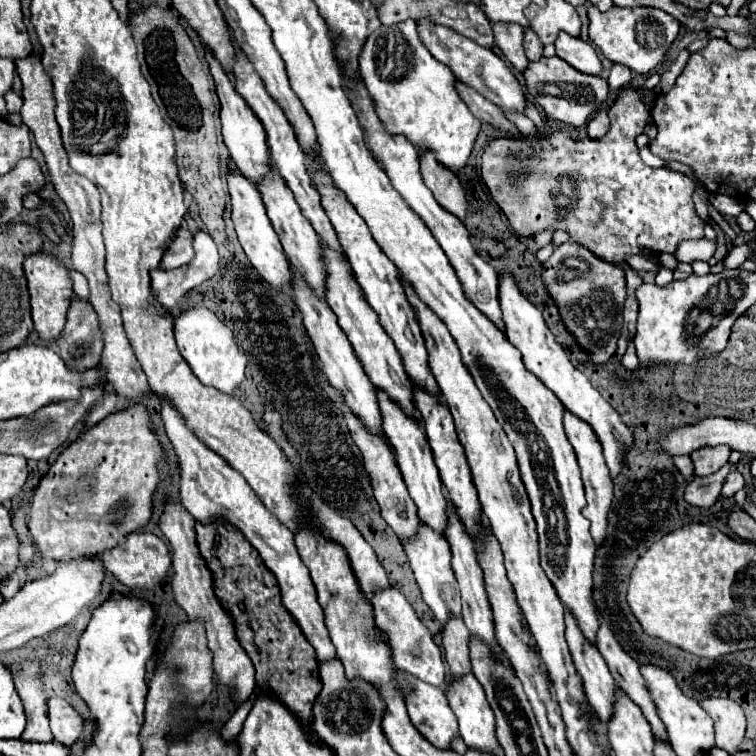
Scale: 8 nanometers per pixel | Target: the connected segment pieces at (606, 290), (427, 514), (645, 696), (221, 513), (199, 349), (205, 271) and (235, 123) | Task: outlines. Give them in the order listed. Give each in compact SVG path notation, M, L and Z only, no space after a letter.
M566 242L558 246L544 262L540 278L576 344L590 354L592 364L606 364L616 352L616 342L622 328L622 308L626 300L624 268L614 268L614 264L598 260L588 248Z
M378 388L376 396L378 396L380 414L382 414L382 432L386 434L386 440L392 446L394 454L396 454L396 464L398 464L398 468L402 472L402 478L406 482L406 488L408 488L412 500L418 506L418 516L420 516L422 522L430 524L436 532L444 532L448 500L444 496L442 480L438 476L438 468L434 464L434 456L430 452L430 444L426 440L424 428L414 416L408 416L384 390Z
M600 618L600 630L598 630L598 650L602 654L602 658L606 660L610 674L614 676L618 688L630 696L630 700L634 704L640 706L644 718L650 722L652 726L652 734L658 740L668 740L666 728L662 724L662 720L658 718L656 712L656 704L650 696L650 690L646 686L646 680L640 674L640 666L636 664L636 660L630 660L630 656L626 656L626 652L622 652L622 648L618 648L618 642L614 640L614 634L610 632L610 626L604 618Z
M160 398L160 416L162 416L166 436L172 442L172 448L178 456L180 500L186 506L186 510L198 522L226 520L226 522L234 524L246 536L246 540L258 550L264 564L274 572L280 592L282 592L282 602L286 604L286 608L294 616L294 620L298 620L304 636L314 646L318 660L334 658L336 652L334 652L334 646L332 646L330 636L324 626L322 608L318 604L310 574L306 572L306 566L302 564L298 550L294 546L294 534L288 528L284 528L274 516L270 516L270 512L266 512L266 508L262 508L262 502L254 496L254 492L250 492L250 486L246 484L246 480L242 480L242 474L238 474L220 454L210 450L194 434L194 430L186 424L180 410L170 400Z
M192 306L178 316L174 316L174 336L182 358L188 362L192 374L204 384L212 386L228 396L234 394L236 386L244 380L246 368L246 354L240 352L234 334L226 324L208 308Z
M196 232L193 249L196 254L188 266L182 270L162 270L156 268L150 272L152 276L152 290L158 304L168 310L178 308L178 300L192 290L194 286L202 284L204 280L212 278L218 272L220 254L216 242L206 232Z
M208 46L206 48L206 60L210 66L210 74L214 78L214 88L216 94L220 98L220 120L222 120L222 138L226 148L230 150L230 156L236 164L236 168L252 182L262 180L262 176L268 172L268 144L266 144L266 132L262 128L262 122L254 116L252 108L246 104L246 100L242 100L242 96L234 90L234 82L230 80L230 76L224 72L224 68L220 66L220 62L214 58L214 54L210 52Z

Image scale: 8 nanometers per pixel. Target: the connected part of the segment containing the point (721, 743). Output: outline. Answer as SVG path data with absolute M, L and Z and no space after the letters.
M708 698L702 702L702 708L710 714L716 728L716 746L722 750L738 748L738 742L744 738L746 730L746 716L740 704L726 698Z

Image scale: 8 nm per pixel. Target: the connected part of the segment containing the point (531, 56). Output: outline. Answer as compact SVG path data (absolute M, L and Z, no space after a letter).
M526 28L524 30L524 50L526 50L526 56L528 56L528 60L540 60L542 58L542 42L540 42L540 38L536 36L536 32L534 30L530 30L530 28Z

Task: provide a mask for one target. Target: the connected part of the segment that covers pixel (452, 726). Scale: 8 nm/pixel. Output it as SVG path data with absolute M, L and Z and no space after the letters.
M410 674L408 680L414 684L414 692L410 692L410 700L406 702L412 726L432 746L450 748L452 740L458 736L458 722L446 704L446 694L436 686L422 684Z

